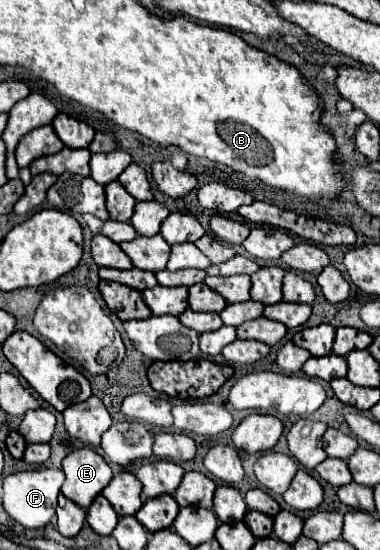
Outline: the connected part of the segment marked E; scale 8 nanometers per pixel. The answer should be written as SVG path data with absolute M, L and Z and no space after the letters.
M88 447L66 455L62 461L62 471L66 473L62 495L84 509L92 505L94 497L112 479L112 469L108 467L108 463Z

